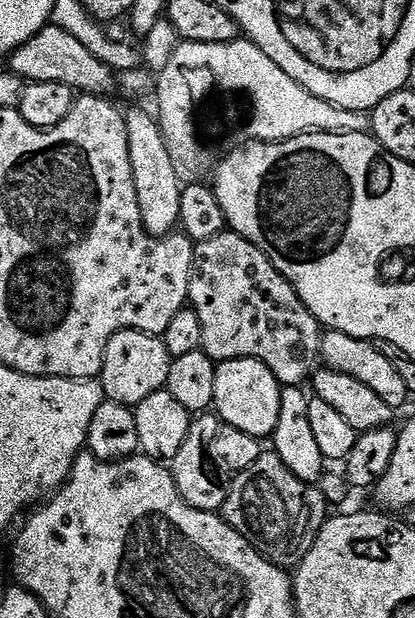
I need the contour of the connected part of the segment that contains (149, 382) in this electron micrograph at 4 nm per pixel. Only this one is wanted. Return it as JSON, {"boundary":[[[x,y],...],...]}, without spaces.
{"boundary":[[[125,328],[123,332],[114,334],[114,338],[106,346],[104,368],[99,375],[105,397],[129,406],[141,404],[146,398],[150,398],[150,394],[161,391],[167,385],[173,359],[159,336],[133,328]]]}

